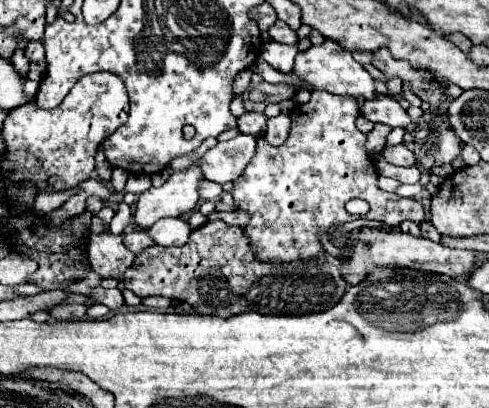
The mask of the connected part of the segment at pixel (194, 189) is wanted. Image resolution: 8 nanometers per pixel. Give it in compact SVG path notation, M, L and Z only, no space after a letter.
M194 159L188 169L176 171L162 187L150 187L138 197L136 223L146 229L162 217L188 215L200 197L200 183L204 181L200 159Z

